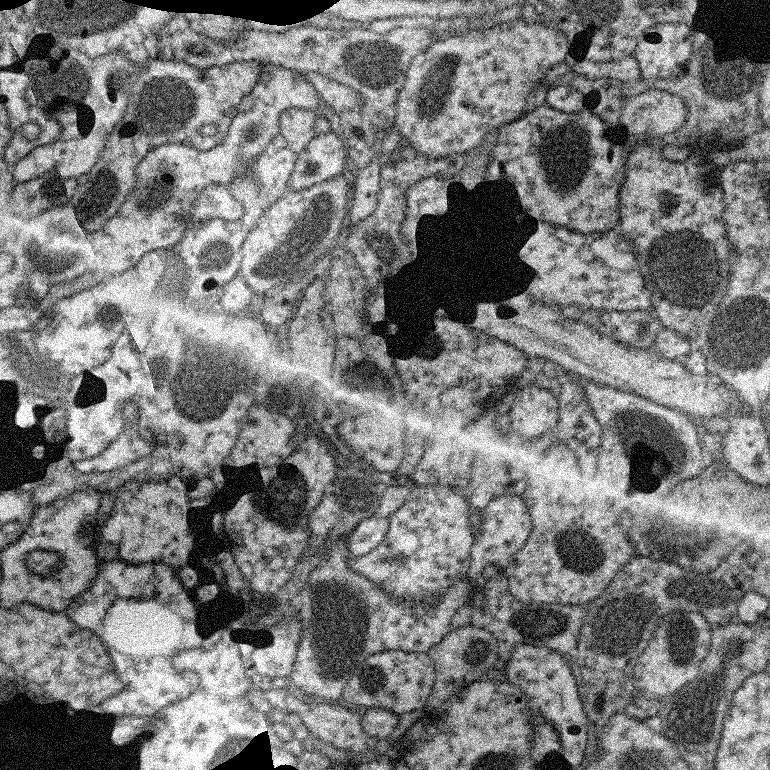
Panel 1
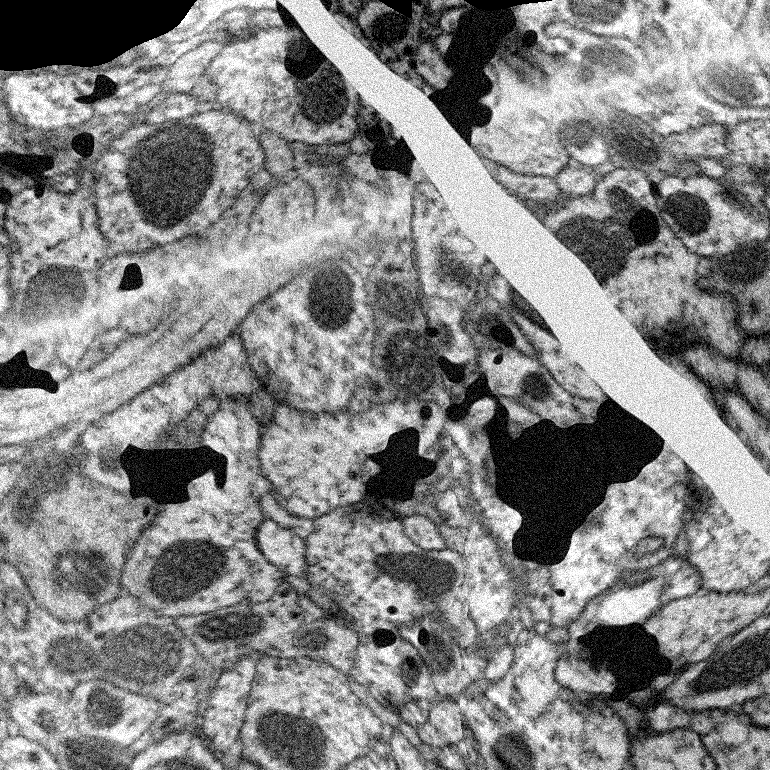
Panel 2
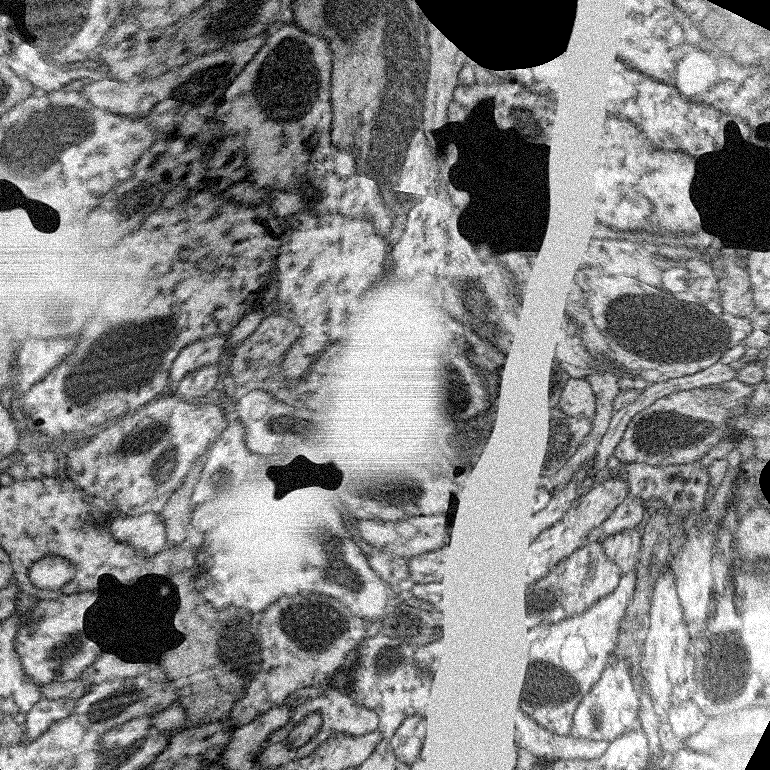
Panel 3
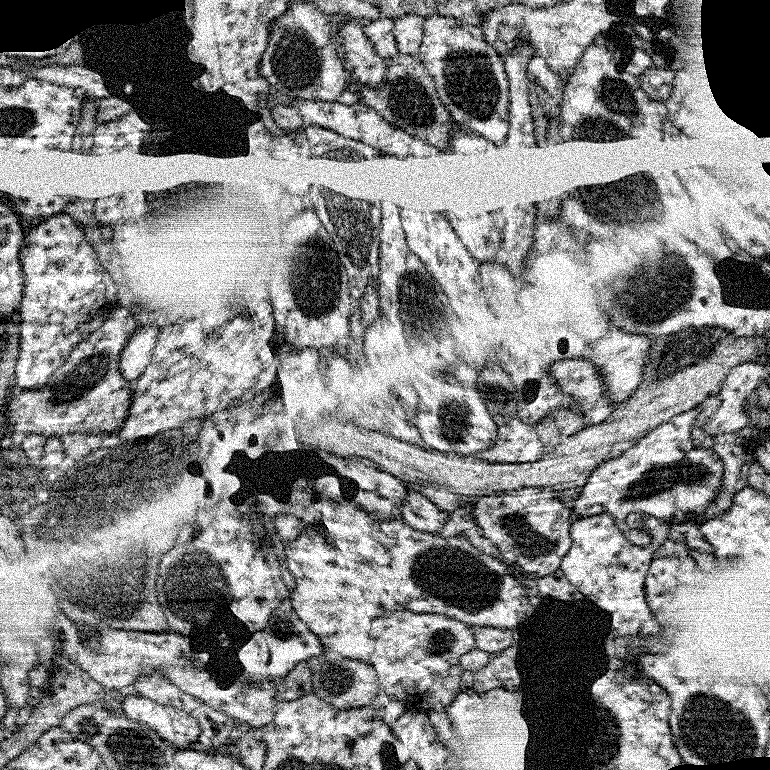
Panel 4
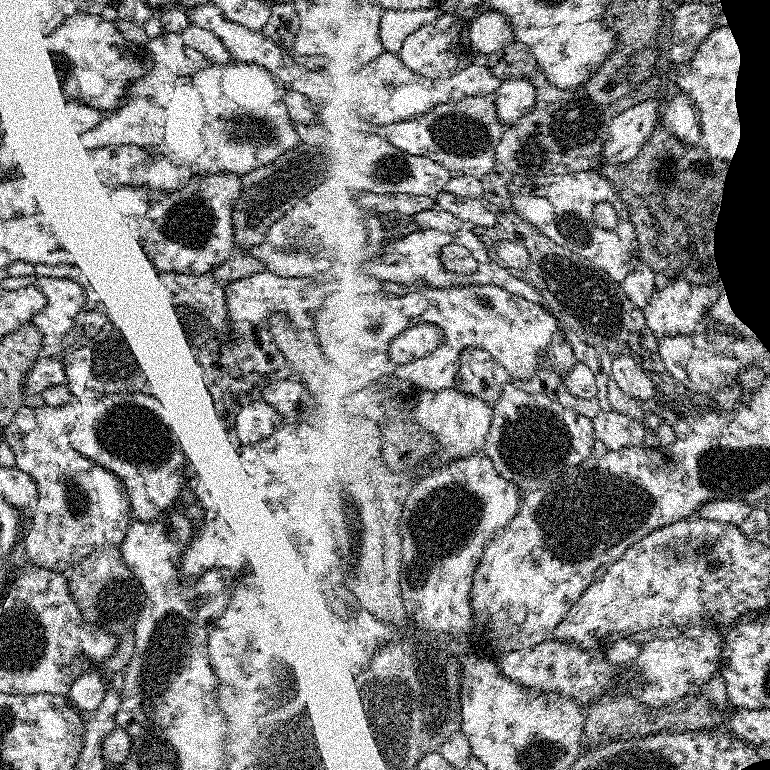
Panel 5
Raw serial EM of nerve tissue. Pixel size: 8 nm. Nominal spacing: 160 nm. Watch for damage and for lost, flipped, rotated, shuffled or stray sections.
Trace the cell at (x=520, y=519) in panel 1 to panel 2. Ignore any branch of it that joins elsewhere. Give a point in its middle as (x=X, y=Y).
(x=284, y=548)

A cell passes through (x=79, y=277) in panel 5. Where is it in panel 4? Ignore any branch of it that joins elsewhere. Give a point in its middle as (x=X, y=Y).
(x=554, y=586)

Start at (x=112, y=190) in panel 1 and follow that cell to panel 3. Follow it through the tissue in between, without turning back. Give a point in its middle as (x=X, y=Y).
(x=406, y=743)

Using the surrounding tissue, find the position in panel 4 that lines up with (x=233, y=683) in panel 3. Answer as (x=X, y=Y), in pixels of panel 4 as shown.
(x=739, y=334)

